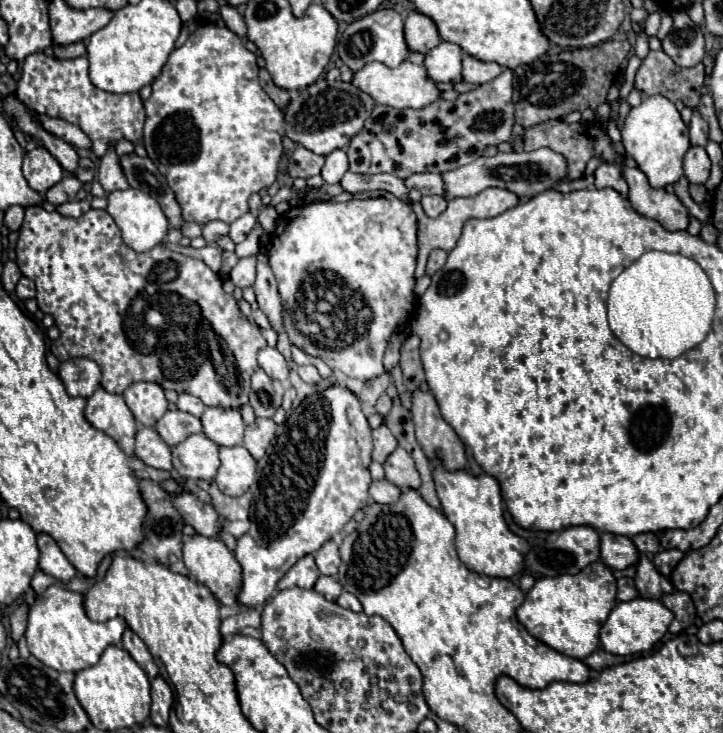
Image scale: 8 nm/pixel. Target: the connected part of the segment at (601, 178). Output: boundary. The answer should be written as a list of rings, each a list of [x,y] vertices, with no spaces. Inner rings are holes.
[[[602,162],[598,170],[594,172],[596,176],[596,188],[614,188],[620,196],[628,196],[628,184],[622,176],[622,166],[618,162]]]

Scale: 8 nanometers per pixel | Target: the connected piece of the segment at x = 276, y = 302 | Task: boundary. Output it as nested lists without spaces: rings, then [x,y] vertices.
[[[264,252],[258,254],[258,276],[254,282],[254,292],[256,300],[260,304],[260,310],[268,316],[270,326],[280,332],[282,330],[282,306],[280,306],[280,294],[276,288],[276,278],[270,270],[268,258]]]

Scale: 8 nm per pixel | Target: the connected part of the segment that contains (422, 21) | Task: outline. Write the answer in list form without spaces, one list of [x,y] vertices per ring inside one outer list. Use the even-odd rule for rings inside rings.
[[[410,12],[410,16],[404,20],[404,38],[408,44],[408,52],[422,52],[422,54],[430,52],[434,46],[442,42],[434,22],[418,12]]]

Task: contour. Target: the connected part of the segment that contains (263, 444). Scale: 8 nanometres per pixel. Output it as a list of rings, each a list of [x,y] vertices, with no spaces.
[[[256,418],[254,424],[246,426],[244,448],[252,454],[254,460],[260,460],[266,454],[266,448],[276,436],[276,424],[272,418]]]

